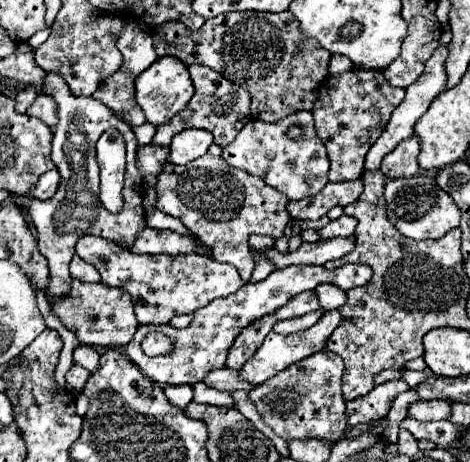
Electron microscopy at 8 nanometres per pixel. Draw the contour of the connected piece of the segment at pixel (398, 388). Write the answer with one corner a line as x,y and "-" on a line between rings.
402,379
386,381
382,385
376,385
368,395
364,395
364,399
346,401
348,423
358,425
358,423
366,423
366,421
372,421
372,419
386,417
394,397
402,391
408,391
408,389
410,389
408,383
404,383

